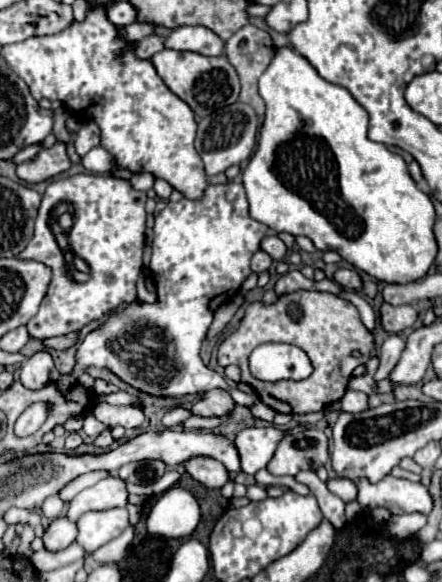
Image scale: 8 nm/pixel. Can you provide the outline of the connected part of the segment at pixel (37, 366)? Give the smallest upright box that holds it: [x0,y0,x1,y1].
[20,351,54,389]

